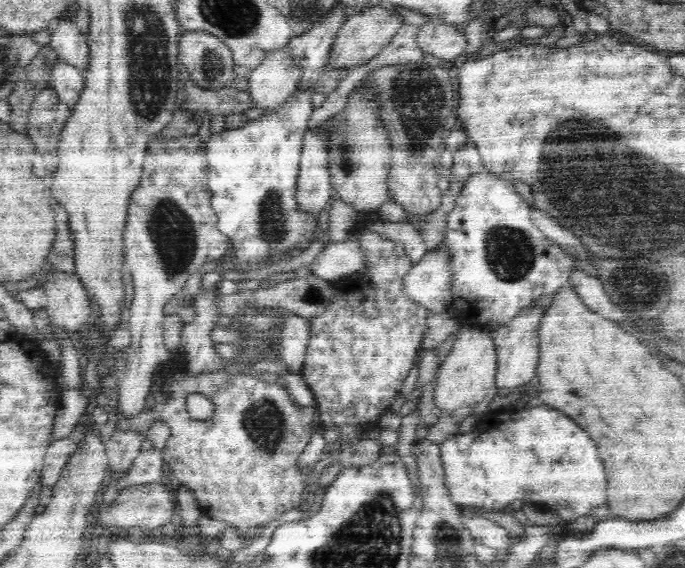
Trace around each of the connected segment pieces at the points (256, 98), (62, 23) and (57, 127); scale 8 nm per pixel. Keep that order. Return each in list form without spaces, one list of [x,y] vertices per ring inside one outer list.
[[[287,47],[272,50],[251,73],[247,93],[253,106],[266,110],[279,108],[297,89],[302,71]]]
[[[58,20],[58,24],[52,26],[46,34],[52,34],[50,47],[56,51],[60,60],[84,74],[89,68],[87,34],[82,33],[73,20]]]
[[[54,88],[36,93],[34,112],[29,117],[28,137],[34,144],[34,170],[44,178],[58,170],[59,134],[70,116],[70,108],[64,104]]]

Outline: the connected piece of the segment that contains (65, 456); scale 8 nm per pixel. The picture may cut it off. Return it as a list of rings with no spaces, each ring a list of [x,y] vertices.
[[[69,437],[50,442],[47,448],[44,468],[42,470],[41,485],[54,487],[62,477],[64,466],[70,462],[72,454],[78,450],[78,442]]]

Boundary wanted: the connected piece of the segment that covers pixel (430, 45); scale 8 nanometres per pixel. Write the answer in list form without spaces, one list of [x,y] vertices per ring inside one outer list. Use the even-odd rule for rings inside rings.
[[[435,21],[419,27],[417,44],[422,52],[446,61],[461,60],[468,46],[463,30]]]

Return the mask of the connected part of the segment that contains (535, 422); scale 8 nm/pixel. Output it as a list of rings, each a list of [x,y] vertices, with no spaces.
[[[514,406],[516,410],[509,410],[509,419],[505,422],[492,425],[486,424],[482,428],[474,426],[473,429],[463,435],[456,434],[450,440],[446,440],[440,445],[441,448],[441,461],[445,470],[445,488],[457,506],[478,506],[480,509],[488,511],[503,511],[503,509],[510,505],[514,500],[521,500],[524,502],[534,502],[536,505],[544,505],[550,513],[559,515],[564,523],[575,520],[576,518],[591,515],[591,513],[600,506],[606,504],[606,476],[604,476],[604,466],[602,460],[598,458],[596,452],[596,442],[576,424],[572,422],[568,416],[564,416],[560,410],[554,408],[546,408],[546,406],[537,406],[528,408],[526,406]]]

